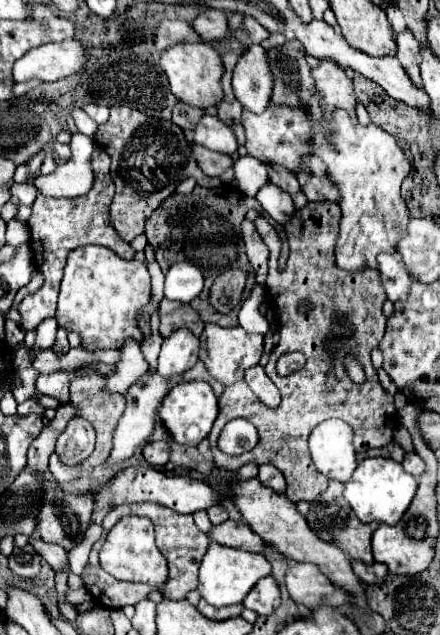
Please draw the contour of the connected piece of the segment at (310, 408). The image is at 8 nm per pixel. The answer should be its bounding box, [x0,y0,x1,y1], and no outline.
[210,201,396,503]

